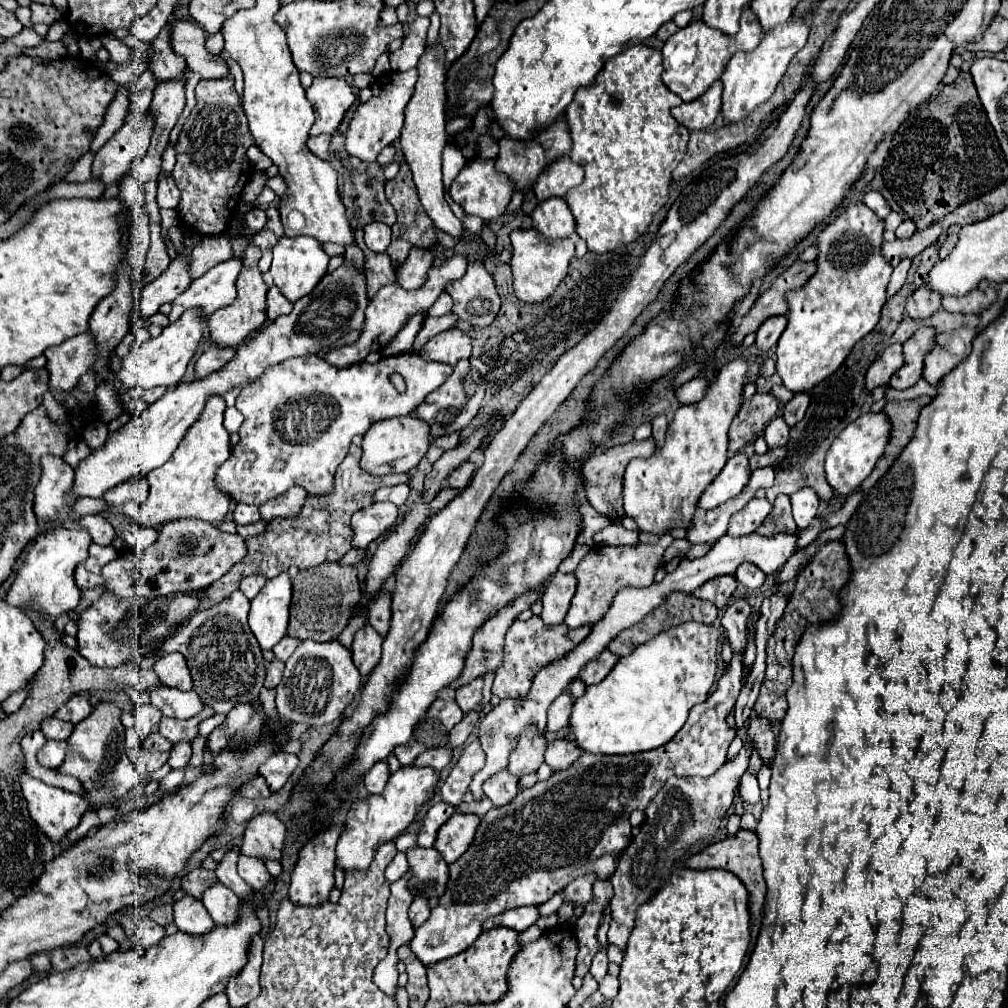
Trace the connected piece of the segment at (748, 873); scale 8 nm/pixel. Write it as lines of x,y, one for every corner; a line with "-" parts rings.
740,830
736,836
730,836
730,838
724,838
722,842
716,842
708,848
704,848
702,852
694,854
688,862
686,862
688,868
694,868
694,870
704,870
704,868
722,868
722,870
728,870
728,872
734,872
742,884
746,886
746,890
750,892
750,922
754,922
760,914
762,914
762,906
764,906
764,896
766,896
766,882
764,882
764,876
762,876
762,860
758,856
758,836
756,832
750,832
750,830

